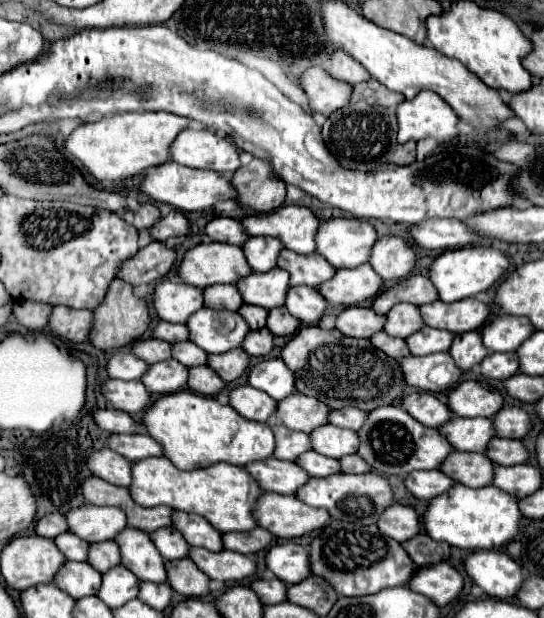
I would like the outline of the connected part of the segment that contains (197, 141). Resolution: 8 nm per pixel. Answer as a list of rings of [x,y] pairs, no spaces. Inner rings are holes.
[[[191,121],[187,129],[175,137],[169,151],[171,159],[185,167],[211,169],[217,173],[235,173],[239,169],[237,147],[229,139],[217,137],[209,129],[199,129],[196,121]]]

